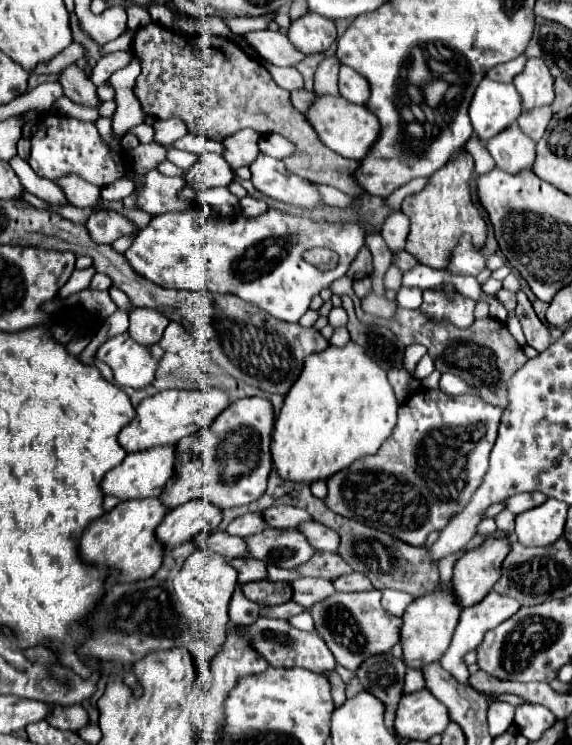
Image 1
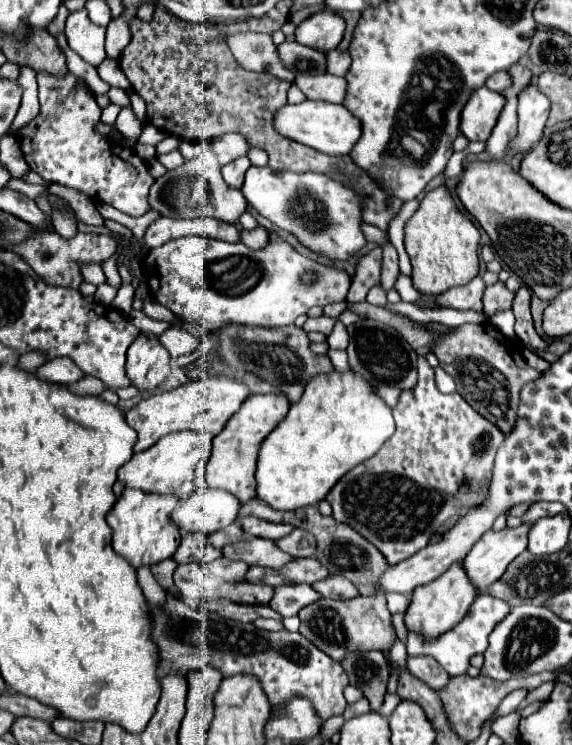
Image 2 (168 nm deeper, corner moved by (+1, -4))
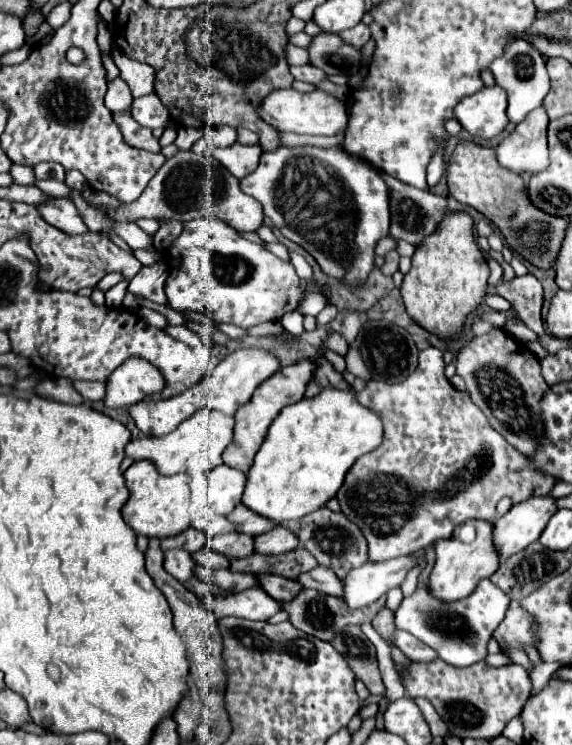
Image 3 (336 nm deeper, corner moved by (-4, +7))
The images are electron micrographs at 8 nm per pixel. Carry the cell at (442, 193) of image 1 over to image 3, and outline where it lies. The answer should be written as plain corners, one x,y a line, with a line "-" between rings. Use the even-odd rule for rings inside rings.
447,209
431,237
423,237
417,245
411,261
413,267
401,285
401,297
407,313
421,327
441,337
459,335
465,317
483,301
489,277
485,255
475,241
473,217
465,211

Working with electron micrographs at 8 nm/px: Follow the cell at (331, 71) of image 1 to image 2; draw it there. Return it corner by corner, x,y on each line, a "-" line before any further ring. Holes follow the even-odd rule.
330,50
326,54
326,58
328,58
328,72
330,74
346,76
346,72
350,68
350,62
352,62
348,50

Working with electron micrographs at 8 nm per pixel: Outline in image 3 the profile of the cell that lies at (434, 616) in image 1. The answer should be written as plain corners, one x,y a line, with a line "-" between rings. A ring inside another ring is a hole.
465,521
457,525
453,535
435,541
435,565
431,571
429,593
439,601
459,601
473,593
481,579
491,577
499,567
499,557
491,545
491,523
489,521

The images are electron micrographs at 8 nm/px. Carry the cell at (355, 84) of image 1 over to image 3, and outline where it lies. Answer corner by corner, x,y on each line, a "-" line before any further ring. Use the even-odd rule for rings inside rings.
301,65
301,67
291,67
291,73
297,81
307,81
313,85
319,85
321,81
327,79
327,73
323,73
321,69
313,67
313,65

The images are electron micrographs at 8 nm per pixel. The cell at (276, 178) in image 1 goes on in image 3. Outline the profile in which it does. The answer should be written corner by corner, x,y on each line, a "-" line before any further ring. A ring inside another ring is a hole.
279,147
263,153
259,167
241,179
241,189
263,205
265,215
271,217
273,225
279,227
287,239
307,249
327,275
345,283
361,285
365,281
373,269
377,241
389,235
391,217
387,185
369,165
349,159
349,153
343,147

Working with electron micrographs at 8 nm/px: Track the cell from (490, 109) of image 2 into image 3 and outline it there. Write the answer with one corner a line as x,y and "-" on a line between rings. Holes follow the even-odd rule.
493,85
483,87
481,91
469,97
463,97
463,101
459,101
459,105
455,107
455,117
471,135
491,139
497,137
509,123
505,107
507,107
505,89

